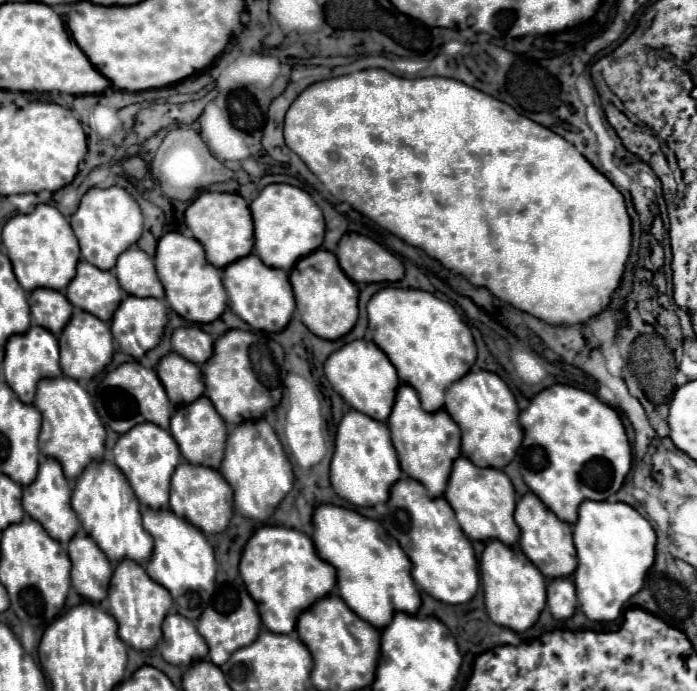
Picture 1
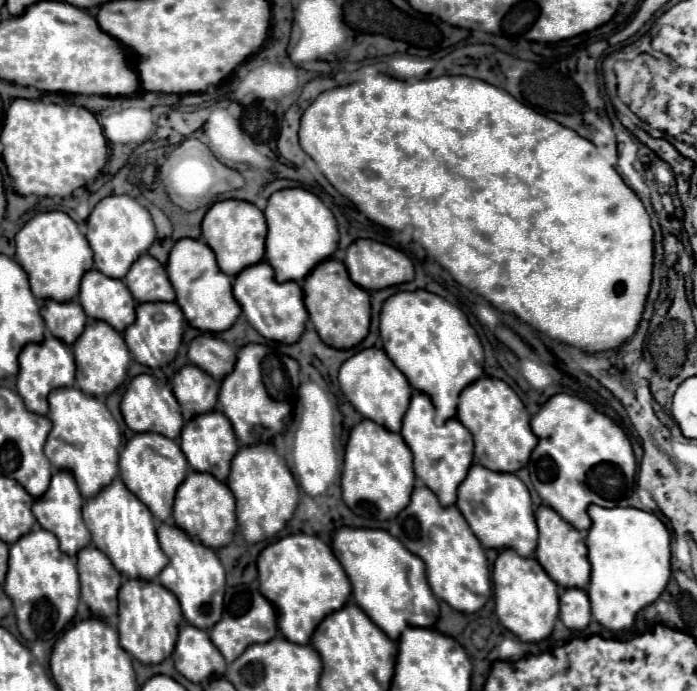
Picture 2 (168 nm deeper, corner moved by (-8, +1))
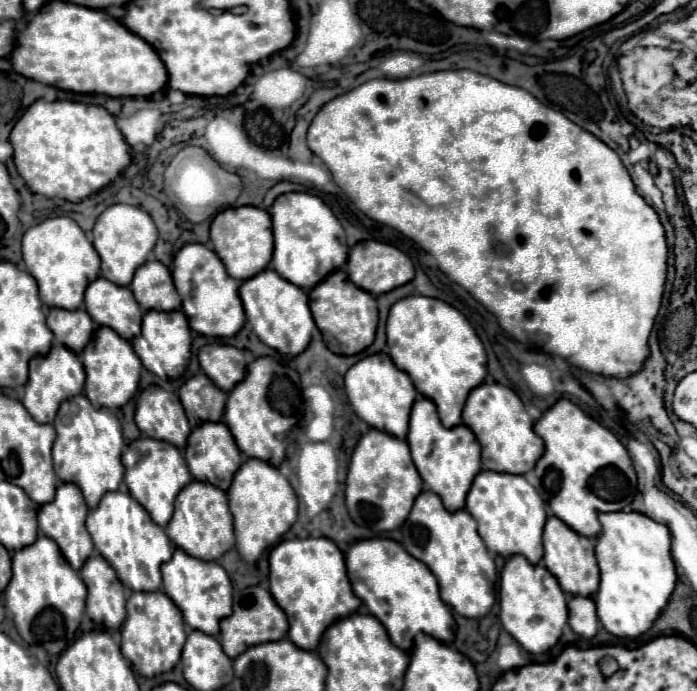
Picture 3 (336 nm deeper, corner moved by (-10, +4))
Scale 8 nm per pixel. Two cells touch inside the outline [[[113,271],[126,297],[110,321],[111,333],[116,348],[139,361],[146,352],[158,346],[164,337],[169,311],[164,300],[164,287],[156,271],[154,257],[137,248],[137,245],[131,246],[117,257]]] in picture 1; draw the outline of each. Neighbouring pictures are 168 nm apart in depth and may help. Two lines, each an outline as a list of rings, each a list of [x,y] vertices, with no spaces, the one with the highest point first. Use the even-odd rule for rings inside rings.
[[[137,245],[117,257],[113,271],[126,295],[164,300],[165,291],[156,271],[154,257],[137,248]]]
[[[126,295],[110,321],[116,348],[139,361],[146,352],[161,343],[168,324],[168,311],[169,307],[165,300]]]

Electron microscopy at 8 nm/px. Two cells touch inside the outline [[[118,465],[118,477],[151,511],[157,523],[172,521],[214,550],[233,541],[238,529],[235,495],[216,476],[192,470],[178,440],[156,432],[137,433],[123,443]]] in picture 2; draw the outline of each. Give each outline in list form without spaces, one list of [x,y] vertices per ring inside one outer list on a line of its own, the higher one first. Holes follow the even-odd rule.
[[[156,432],[137,433],[123,443],[118,465],[118,477],[151,511],[157,523],[171,522],[177,489],[191,469],[178,440]]]
[[[190,469],[177,489],[171,521],[190,532],[200,543],[217,550],[229,545],[238,529],[235,495],[226,482],[216,479],[216,476]]]

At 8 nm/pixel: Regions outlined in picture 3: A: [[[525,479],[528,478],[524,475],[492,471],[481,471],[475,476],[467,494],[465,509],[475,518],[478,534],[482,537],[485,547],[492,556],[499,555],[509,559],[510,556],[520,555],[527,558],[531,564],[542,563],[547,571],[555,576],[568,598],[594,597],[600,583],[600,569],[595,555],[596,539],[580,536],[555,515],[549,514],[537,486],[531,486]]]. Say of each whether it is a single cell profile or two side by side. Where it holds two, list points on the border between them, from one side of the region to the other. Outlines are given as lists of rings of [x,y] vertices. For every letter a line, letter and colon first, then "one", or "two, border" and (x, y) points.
A: two, border (549, 514), (542, 530), (542, 562)

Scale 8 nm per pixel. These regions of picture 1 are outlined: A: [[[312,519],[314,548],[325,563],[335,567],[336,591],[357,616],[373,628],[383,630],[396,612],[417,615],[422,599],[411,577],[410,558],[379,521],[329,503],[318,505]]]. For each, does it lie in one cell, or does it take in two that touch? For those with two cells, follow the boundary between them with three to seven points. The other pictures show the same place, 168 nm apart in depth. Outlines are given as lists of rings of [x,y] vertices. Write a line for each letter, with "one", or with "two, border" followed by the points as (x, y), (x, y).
A: one

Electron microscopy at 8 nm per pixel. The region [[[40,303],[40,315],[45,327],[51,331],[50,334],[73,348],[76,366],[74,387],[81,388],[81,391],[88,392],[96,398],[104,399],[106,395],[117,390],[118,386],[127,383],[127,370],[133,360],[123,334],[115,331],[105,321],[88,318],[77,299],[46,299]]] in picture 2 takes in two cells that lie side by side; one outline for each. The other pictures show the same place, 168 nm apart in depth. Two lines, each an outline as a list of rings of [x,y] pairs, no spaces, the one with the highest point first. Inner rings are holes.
[[[46,299],[40,303],[40,315],[45,327],[51,331],[50,334],[61,339],[63,343],[73,346],[88,318],[78,300]]]
[[[87,318],[81,335],[73,343],[74,366],[74,387],[81,388],[81,391],[88,392],[89,395],[104,399],[113,391],[127,383],[127,370],[130,367],[132,355],[125,344],[125,338],[119,331],[115,331],[109,323],[105,321]]]

